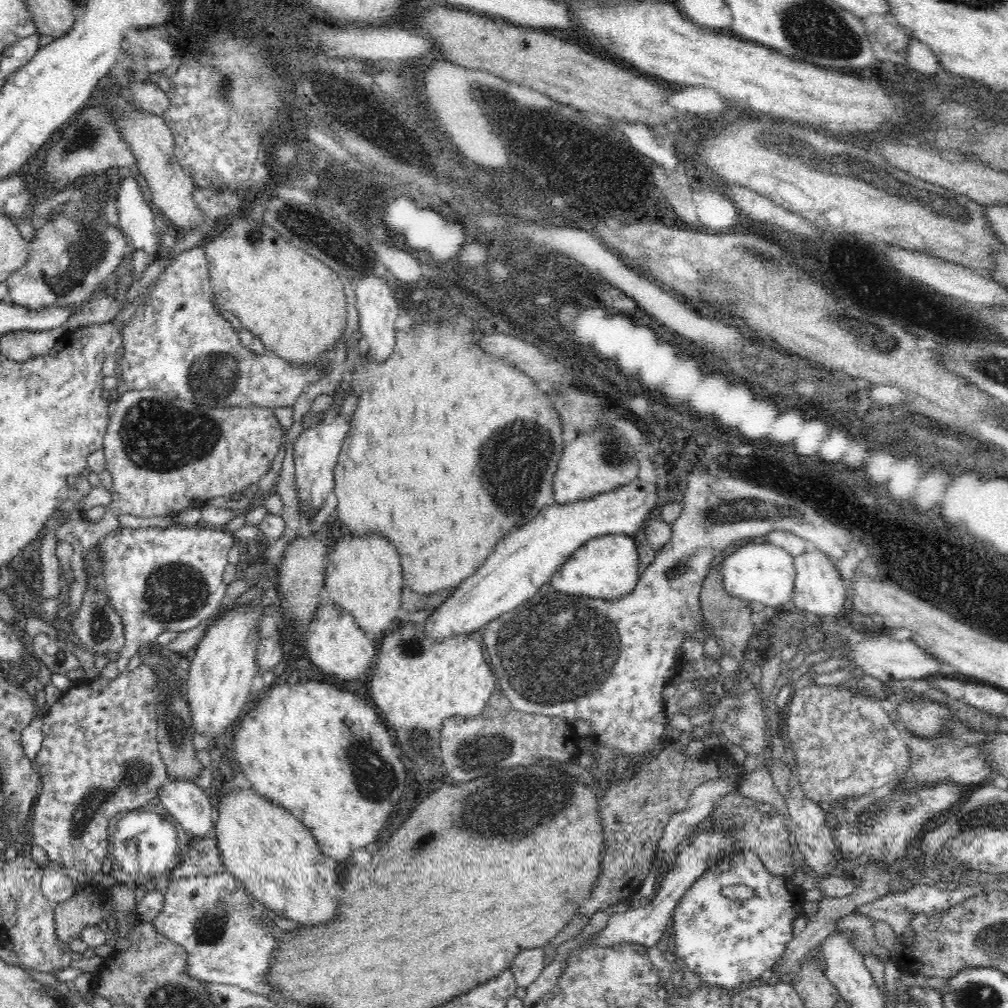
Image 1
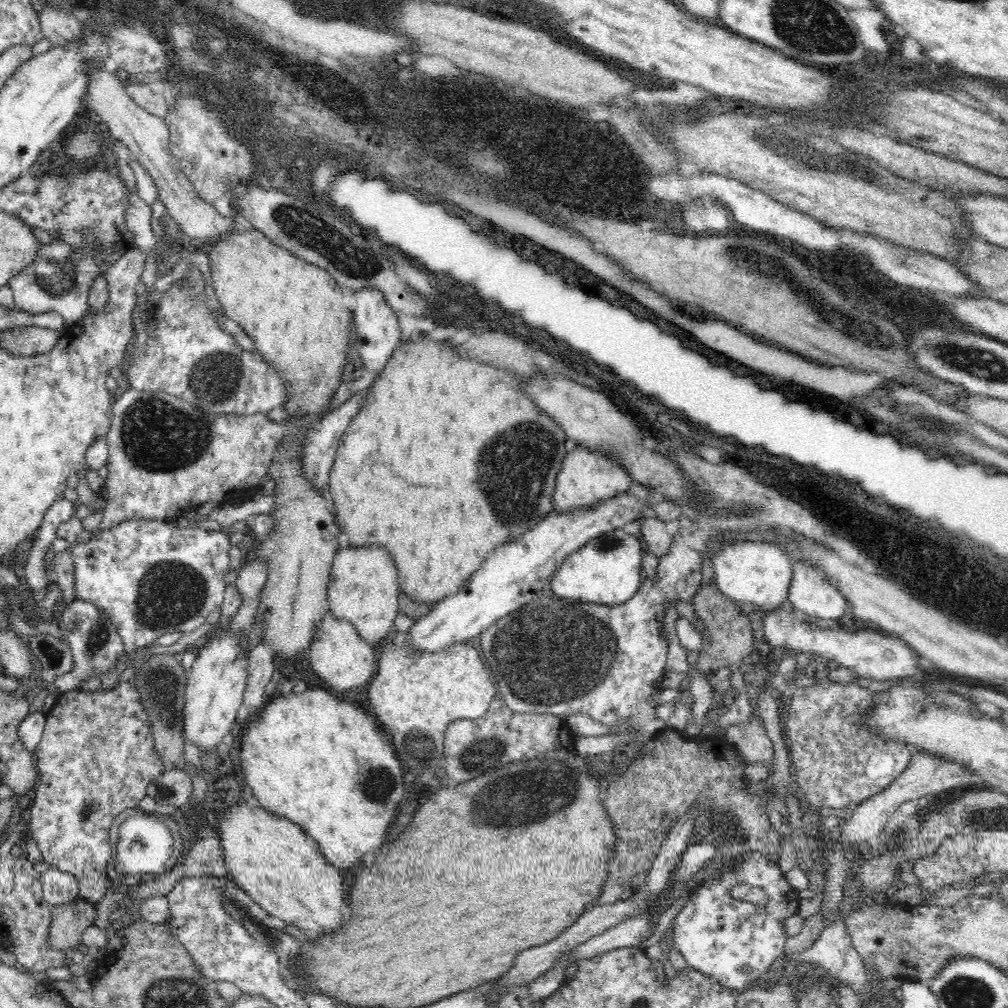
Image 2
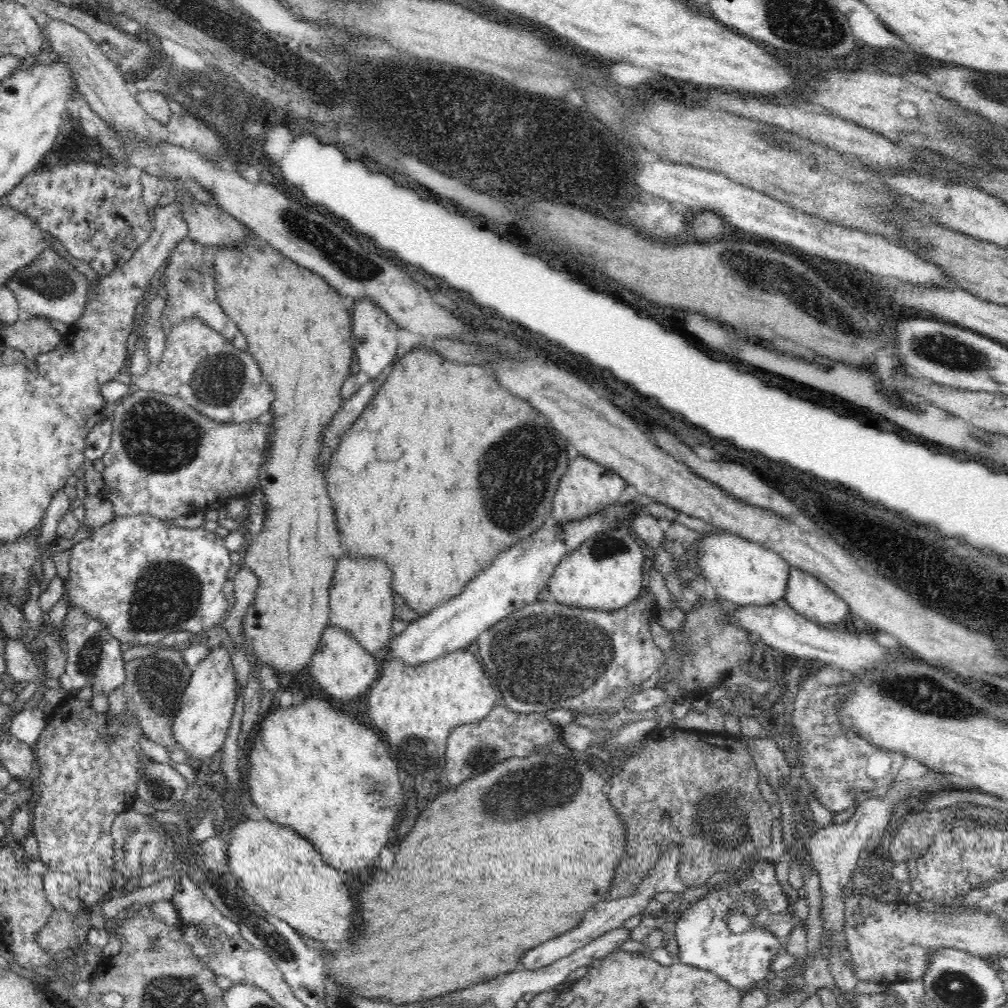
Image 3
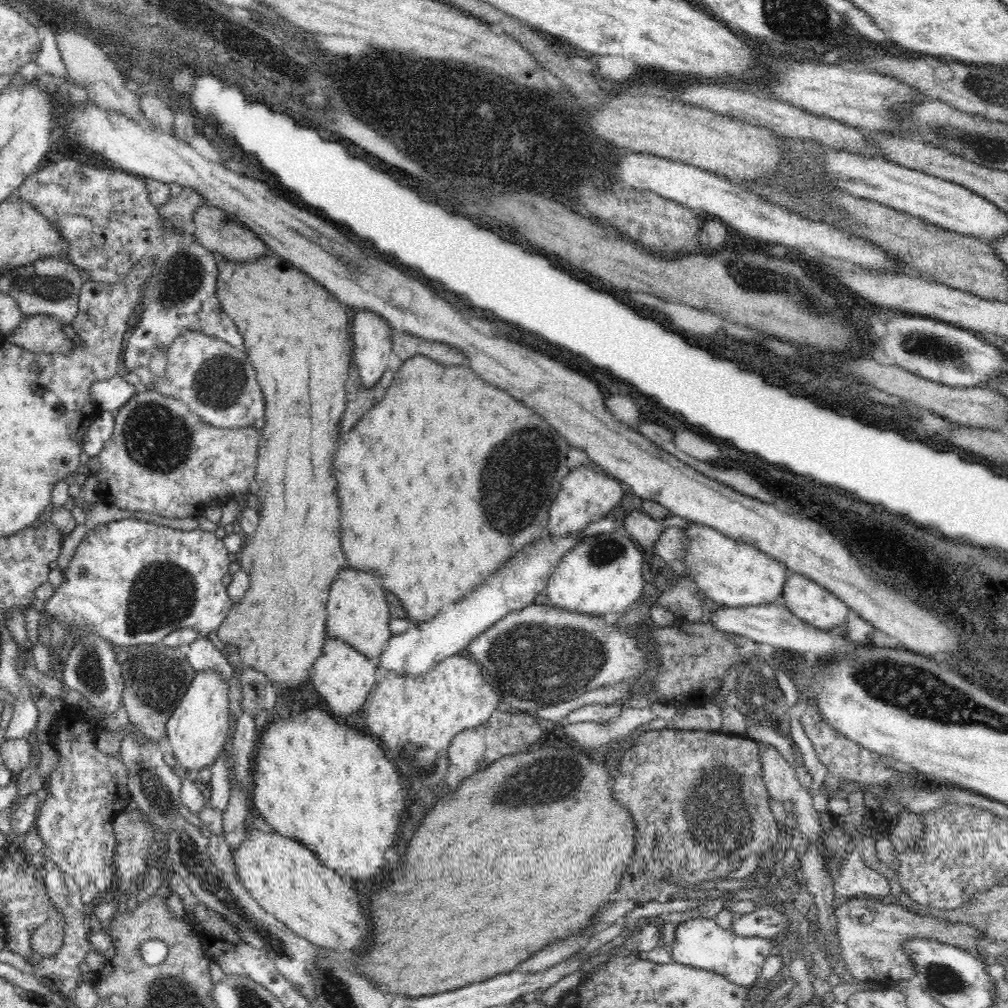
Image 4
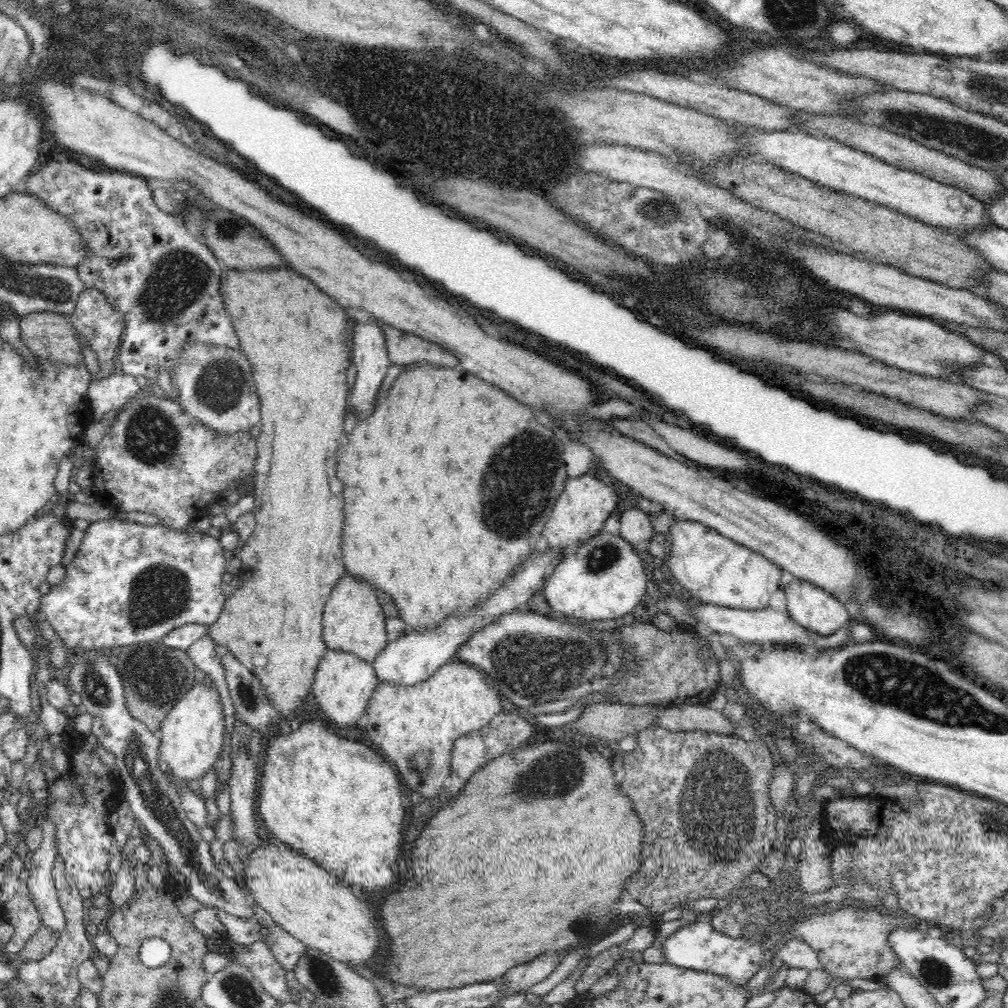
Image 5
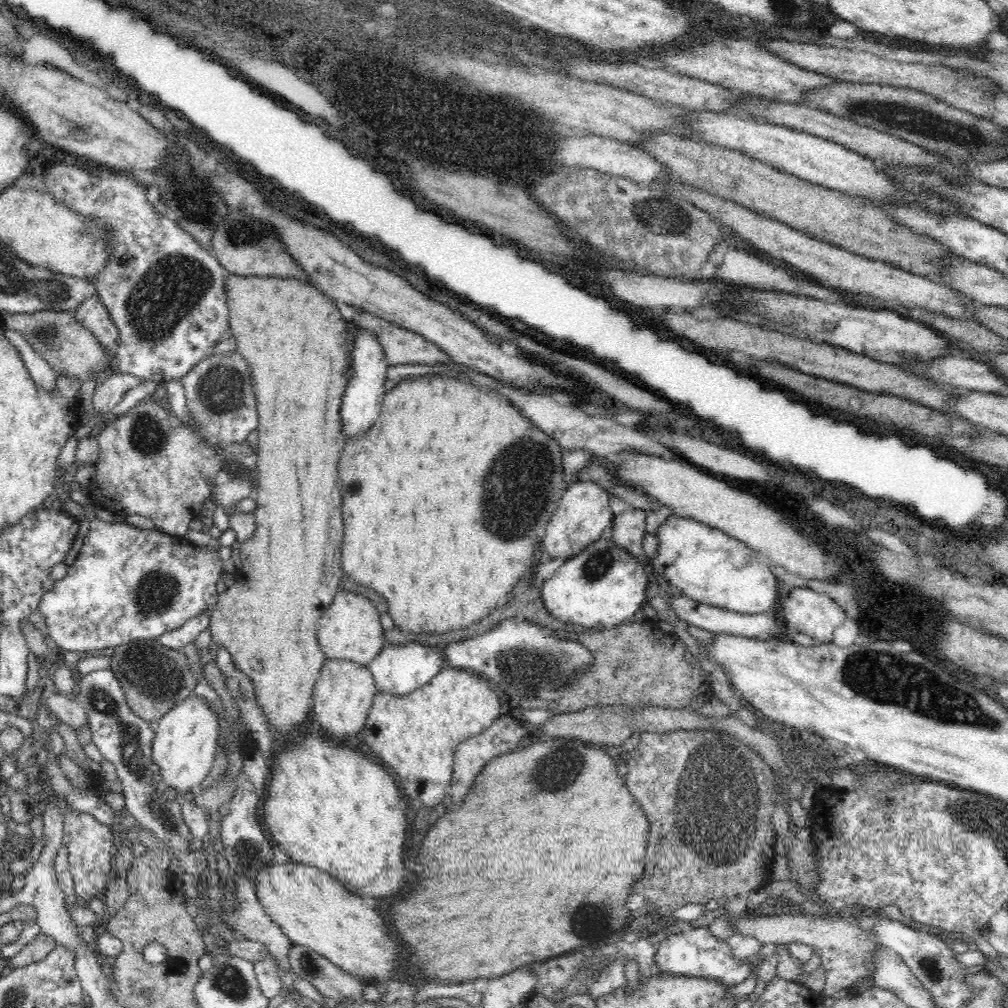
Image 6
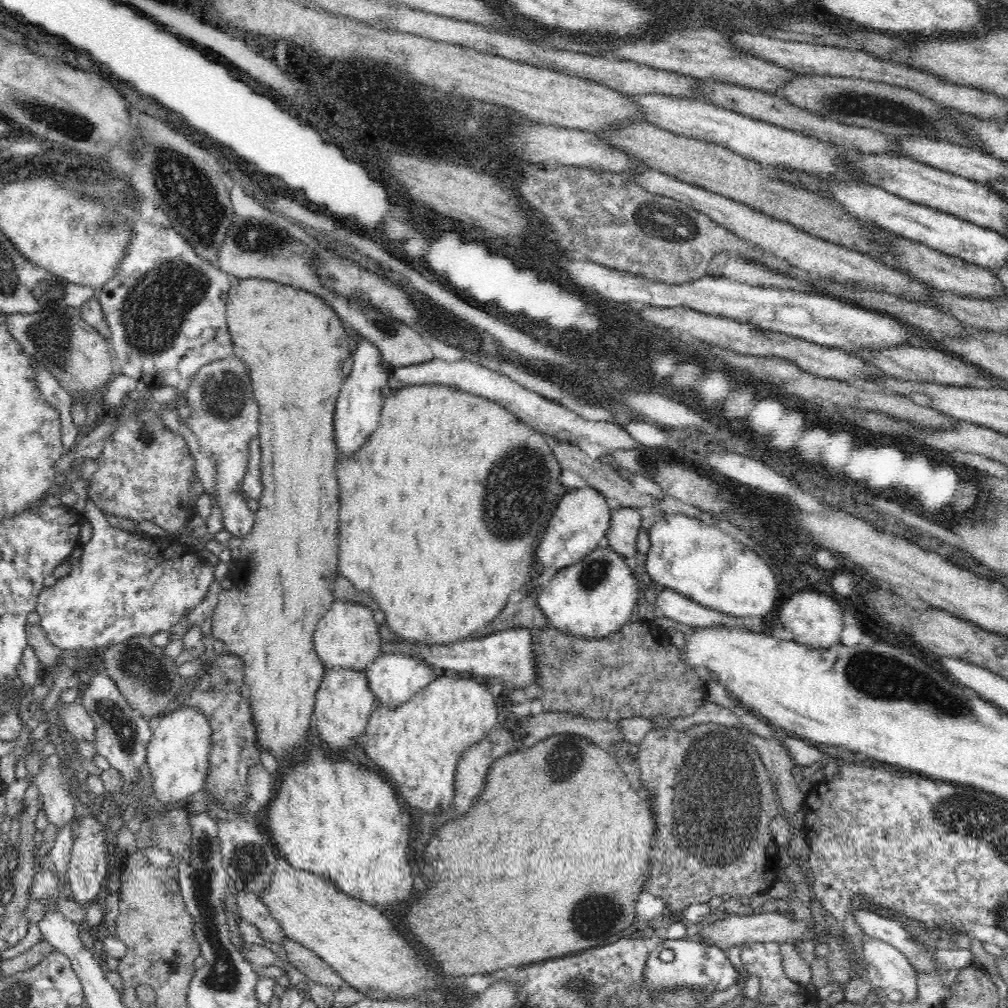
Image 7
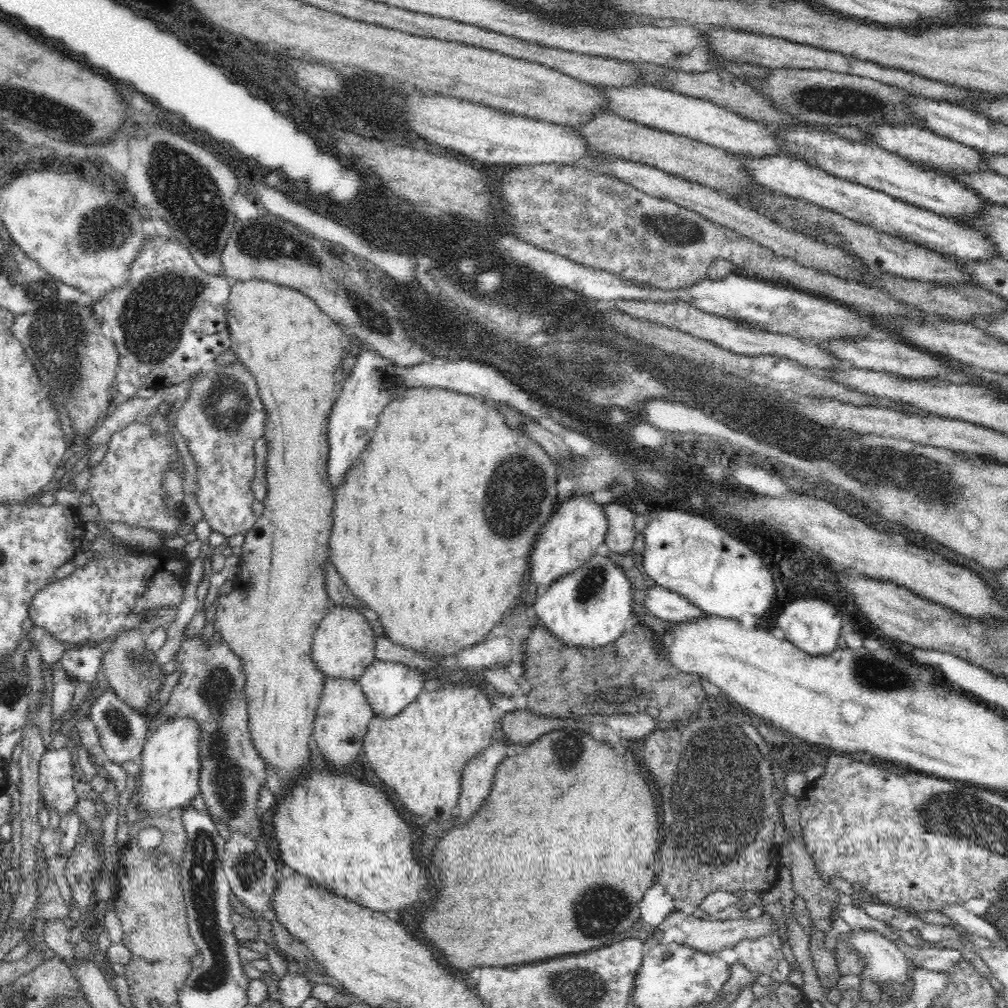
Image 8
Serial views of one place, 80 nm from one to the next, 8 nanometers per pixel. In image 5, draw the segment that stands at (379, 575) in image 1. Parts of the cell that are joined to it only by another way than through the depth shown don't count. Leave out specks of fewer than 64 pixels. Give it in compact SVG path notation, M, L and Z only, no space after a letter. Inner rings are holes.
M349 573L344 575L332 590L323 612L323 641L329 650L354 654L358 659L371 664L387 645L384 624L387 617L381 609L374 586Z

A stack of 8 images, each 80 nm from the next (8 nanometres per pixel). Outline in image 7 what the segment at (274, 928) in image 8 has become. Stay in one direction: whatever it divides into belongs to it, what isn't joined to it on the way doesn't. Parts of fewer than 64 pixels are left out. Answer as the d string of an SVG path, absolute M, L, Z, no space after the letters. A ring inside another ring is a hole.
M288 937L283 942L283 948L292 966L303 972L310 981L333 988L335 994L339 991L340 986L347 986L345 980L340 978L340 975L328 963L309 948Z

